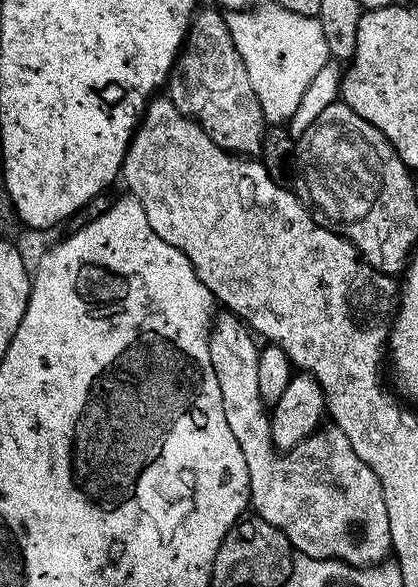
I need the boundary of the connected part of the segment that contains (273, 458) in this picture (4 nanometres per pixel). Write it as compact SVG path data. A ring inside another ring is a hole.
M226 309L216 315L209 331L211 368L215 368L215 380L219 380L219 392L223 396L223 416L227 416L227 428L231 428L231 436L239 440L243 460L247 460L252 513L263 516L267 524L275 524L275 528L283 531L298 554L315 558L335 558L339 562L346 562L348 566L362 568L384 563L390 557L393 545L383 488L375 472L371 472L371 468L367 468L367 464L363 464L363 460L355 456L351 440L347 440L347 436L343 436L339 429L321 428L302 440L298 446L282 454L273 446L269 426L271 414L259 394L260 349L259 342L257 344L256 341L258 342L258 339L253 331Z

